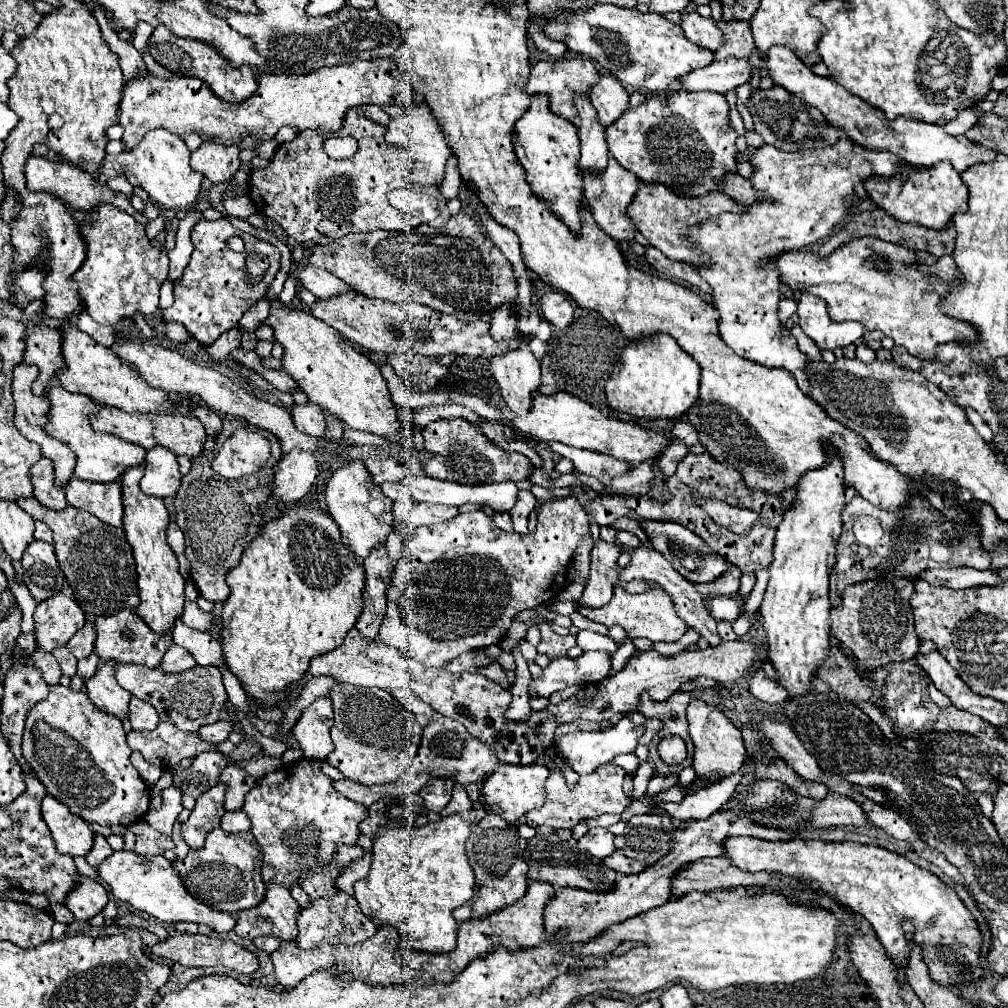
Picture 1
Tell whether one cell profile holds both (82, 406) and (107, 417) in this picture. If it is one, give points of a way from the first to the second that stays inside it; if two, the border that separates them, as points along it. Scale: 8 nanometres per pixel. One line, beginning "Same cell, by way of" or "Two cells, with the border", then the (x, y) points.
Two cells, with the border (101, 405), (101, 410), (96, 412), (90, 420), (94, 430), (113, 434), (126, 442), (143, 446), (147, 450)

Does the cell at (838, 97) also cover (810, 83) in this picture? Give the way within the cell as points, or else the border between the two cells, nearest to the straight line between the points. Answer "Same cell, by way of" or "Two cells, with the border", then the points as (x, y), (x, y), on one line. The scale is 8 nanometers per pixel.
Same cell, by way of (825, 89)

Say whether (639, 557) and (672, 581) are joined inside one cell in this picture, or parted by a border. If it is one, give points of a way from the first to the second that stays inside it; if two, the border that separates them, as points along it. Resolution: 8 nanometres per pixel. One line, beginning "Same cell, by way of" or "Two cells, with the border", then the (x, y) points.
Same cell, by way of (657, 569)

